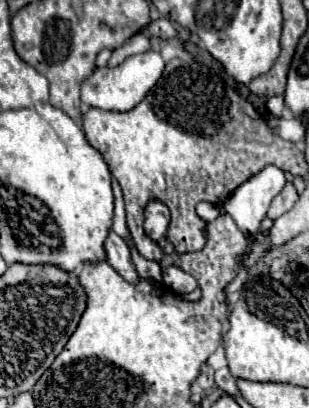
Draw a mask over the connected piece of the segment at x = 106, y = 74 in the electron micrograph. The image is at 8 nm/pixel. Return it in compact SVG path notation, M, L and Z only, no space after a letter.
M146 51L140 55L128 57L118 67L102 67L96 69L84 83L82 83L82 103L86 107L98 107L104 111L130 111L134 109L144 95L158 83L160 75L164 73L164 59L156 51Z

